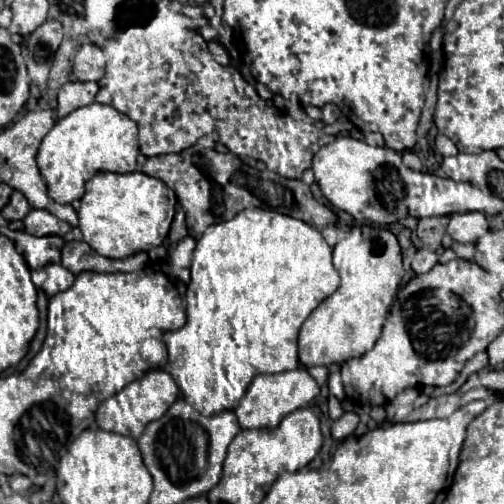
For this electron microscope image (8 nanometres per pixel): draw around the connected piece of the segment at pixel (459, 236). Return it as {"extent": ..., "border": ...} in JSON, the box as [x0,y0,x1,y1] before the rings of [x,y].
{"extent":[448,212,488,244],"border":[[[470,212],[470,214],[452,214],[448,218],[448,236],[454,242],[462,244],[474,244],[480,236],[488,232],[488,222],[486,216],[480,212]]]}

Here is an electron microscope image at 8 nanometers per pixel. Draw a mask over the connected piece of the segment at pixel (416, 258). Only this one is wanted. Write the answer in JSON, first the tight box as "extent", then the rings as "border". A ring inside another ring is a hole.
{"extent":[412,246,438,274],"border":[[[424,246],[412,256],[412,270],[414,270],[414,274],[426,274],[436,264],[438,264],[438,256],[432,250],[424,248]]]}

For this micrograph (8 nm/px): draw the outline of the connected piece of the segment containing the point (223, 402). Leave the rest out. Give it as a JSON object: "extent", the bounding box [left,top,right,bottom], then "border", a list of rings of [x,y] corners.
{"extent":[162,208,340,416],"border":[[[246,208],[244,212],[236,214],[232,220],[220,222],[220,224],[212,224],[206,228],[206,232],[200,236],[200,240],[196,242],[196,250],[192,256],[192,282],[188,286],[186,292],[186,324],[176,330],[176,332],[166,332],[162,336],[166,348],[168,348],[168,372],[172,374],[172,378],[176,380],[176,384],[180,386],[184,400],[190,402],[200,414],[204,416],[214,416],[218,412],[224,410],[234,410],[240,400],[244,398],[250,382],[254,380],[254,376],[258,374],[278,374],[278,372],[286,372],[286,370],[294,370],[298,368],[298,332],[304,324],[304,320],[308,318],[308,314],[324,300],[328,298],[340,284],[338,272],[332,266],[332,250],[330,246],[324,242],[322,234],[318,228],[312,228],[312,224],[304,224],[298,218],[292,218],[288,214],[280,214],[280,212],[272,212],[272,210],[262,210],[262,208]]]}

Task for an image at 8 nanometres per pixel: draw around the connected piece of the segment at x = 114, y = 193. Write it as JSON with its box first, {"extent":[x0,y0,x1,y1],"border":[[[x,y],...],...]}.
{"extent":[78,172,177,258],"border":[[[98,172],[86,184],[86,194],[80,200],[78,230],[94,252],[108,258],[128,258],[136,252],[158,248],[166,240],[176,212],[177,200],[169,200],[169,193],[162,180],[144,172]]]}

